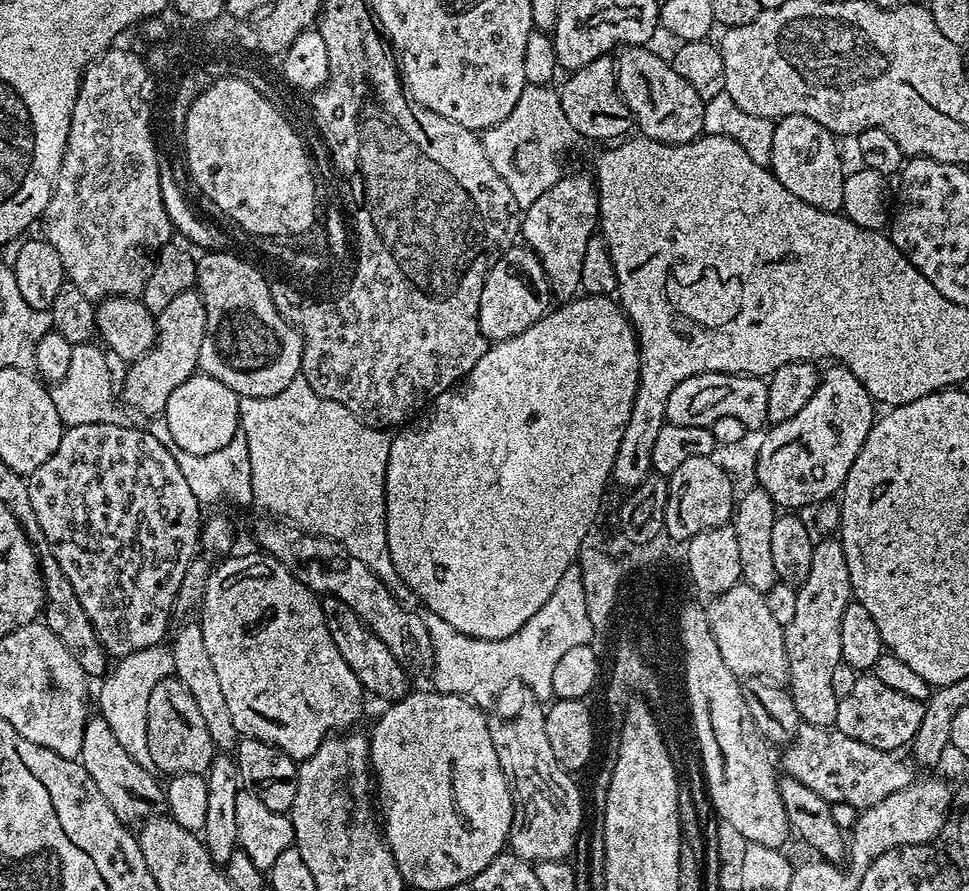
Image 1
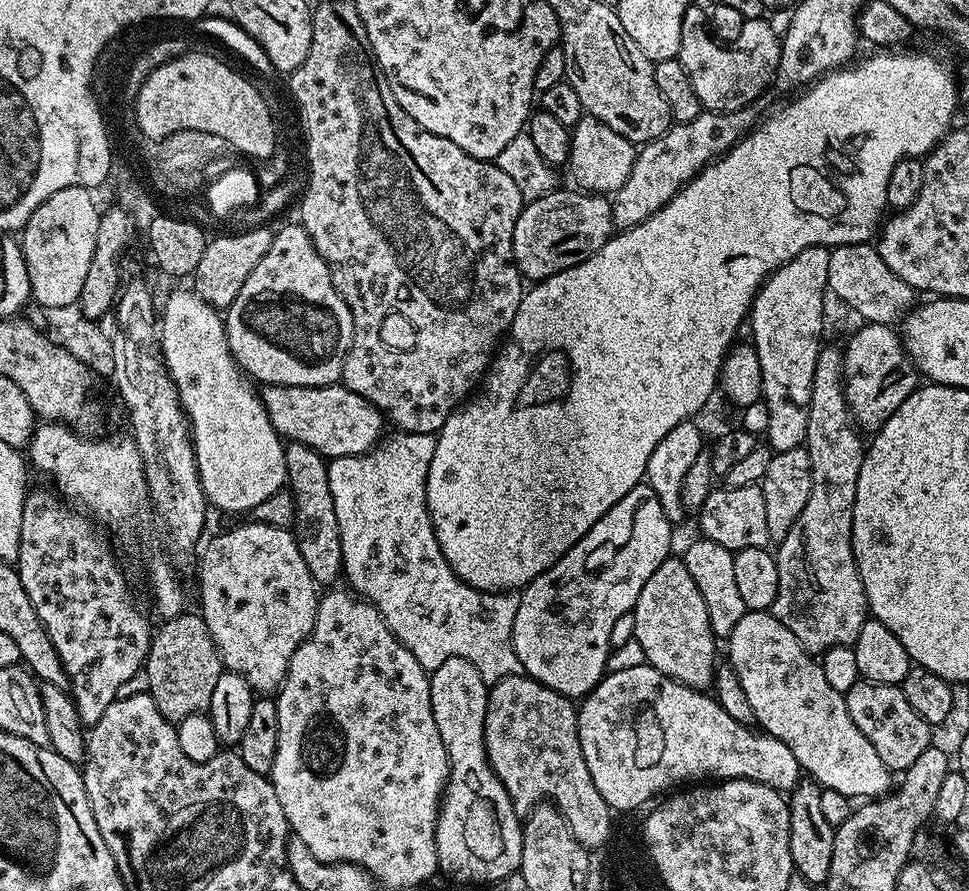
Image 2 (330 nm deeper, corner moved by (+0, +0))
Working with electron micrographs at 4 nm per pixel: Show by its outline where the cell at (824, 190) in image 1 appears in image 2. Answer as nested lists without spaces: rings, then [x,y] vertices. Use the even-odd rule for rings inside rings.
[[[871,243],[843,244],[830,250],[828,265],[828,289],[836,292],[845,307],[852,308],[865,323],[891,324],[899,323],[915,305],[916,291],[906,282],[903,282],[886,262],[882,261],[879,249]]]

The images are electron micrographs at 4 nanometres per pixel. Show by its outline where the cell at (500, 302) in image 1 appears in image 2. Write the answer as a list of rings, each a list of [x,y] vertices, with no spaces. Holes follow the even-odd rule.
[[[583,190],[548,192],[542,198],[529,200],[520,211],[518,222],[514,226],[512,239],[512,258],[521,277],[528,282],[539,282],[566,270],[570,266],[578,266],[586,258],[590,258],[610,237],[614,235],[612,223],[612,202],[607,195],[593,194]]]

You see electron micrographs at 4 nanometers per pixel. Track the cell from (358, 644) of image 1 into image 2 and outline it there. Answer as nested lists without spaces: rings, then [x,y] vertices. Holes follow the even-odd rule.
[[[285,443],[286,488],[296,500],[296,513],[290,531],[293,538],[296,539],[298,550],[310,570],[313,580],[320,586],[335,585],[341,579],[344,570],[340,531],[334,514],[334,498],[330,494],[328,466],[329,461],[318,455],[310,446]]]

